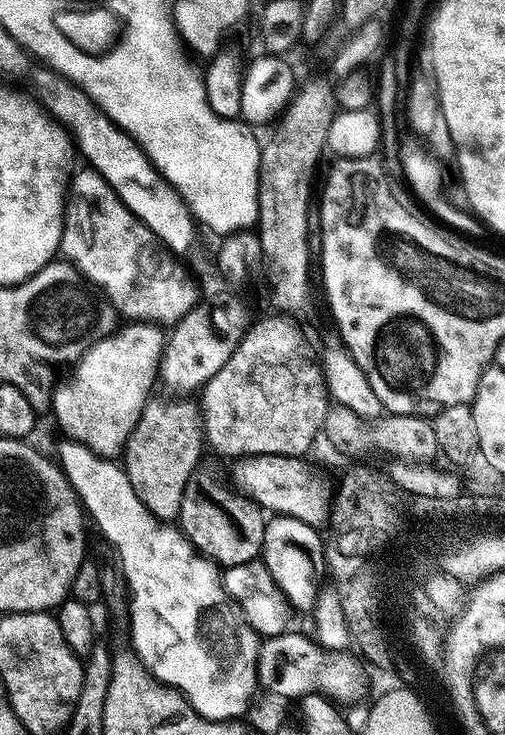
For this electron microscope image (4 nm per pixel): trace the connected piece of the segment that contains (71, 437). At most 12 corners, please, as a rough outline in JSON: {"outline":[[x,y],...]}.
{"outline":[[166,336],[100,340],[51,411],[69,441],[123,453],[158,384]]}

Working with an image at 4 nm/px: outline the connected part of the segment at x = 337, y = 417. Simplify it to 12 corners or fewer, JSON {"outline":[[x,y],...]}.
{"outline":[[329,407],[323,439],[352,460],[384,454],[429,463],[439,453],[421,415],[366,419]]}

